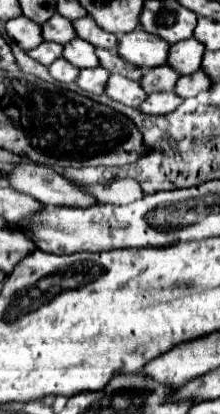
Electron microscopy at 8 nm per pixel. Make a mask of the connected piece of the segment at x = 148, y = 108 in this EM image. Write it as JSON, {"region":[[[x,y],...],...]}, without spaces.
{"region":[[[171,91],[171,93],[151,93],[139,109],[147,115],[167,115],[175,111],[181,105],[181,99]]]}

